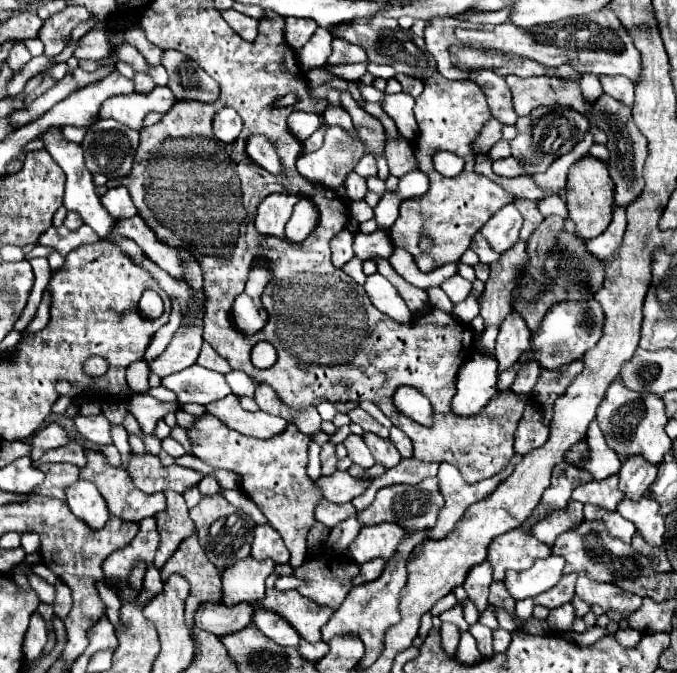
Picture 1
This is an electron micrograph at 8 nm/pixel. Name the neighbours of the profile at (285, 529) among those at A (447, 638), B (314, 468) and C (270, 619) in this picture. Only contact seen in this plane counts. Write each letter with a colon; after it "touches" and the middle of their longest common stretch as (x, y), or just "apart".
A: apart
B: touches (307, 463)
C: apart

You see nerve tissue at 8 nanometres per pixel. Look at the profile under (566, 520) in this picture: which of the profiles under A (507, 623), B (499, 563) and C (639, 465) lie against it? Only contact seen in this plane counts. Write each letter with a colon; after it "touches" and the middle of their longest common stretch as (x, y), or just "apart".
A: apart
B: touches (538, 539)
C: apart

